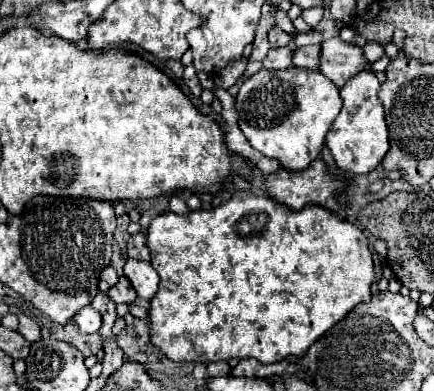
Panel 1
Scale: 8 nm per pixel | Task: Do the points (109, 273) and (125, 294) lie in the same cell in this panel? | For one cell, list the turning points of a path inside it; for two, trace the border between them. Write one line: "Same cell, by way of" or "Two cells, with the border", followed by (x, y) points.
Two cells, with the border (107, 294), (107, 291), (119, 282), (119, 277)

